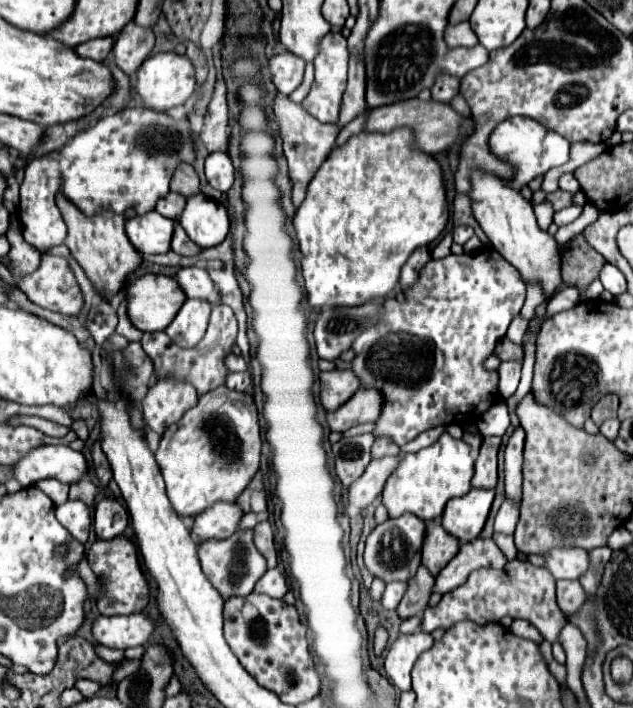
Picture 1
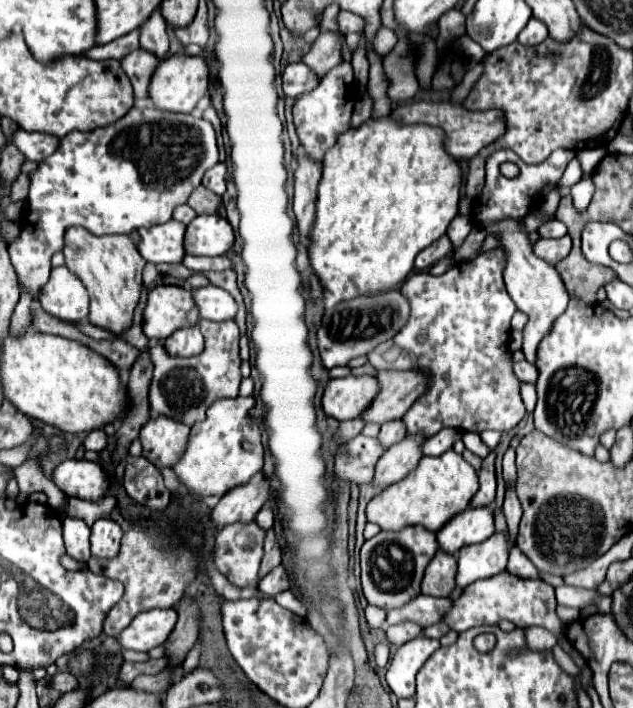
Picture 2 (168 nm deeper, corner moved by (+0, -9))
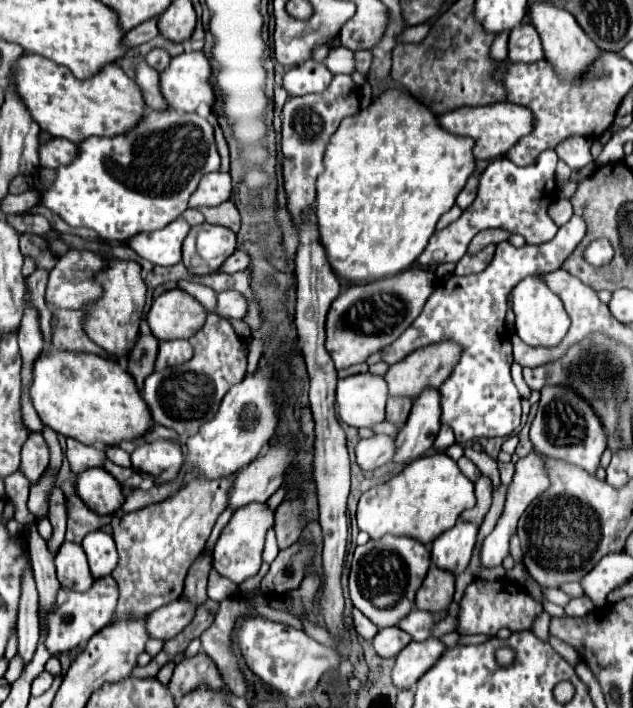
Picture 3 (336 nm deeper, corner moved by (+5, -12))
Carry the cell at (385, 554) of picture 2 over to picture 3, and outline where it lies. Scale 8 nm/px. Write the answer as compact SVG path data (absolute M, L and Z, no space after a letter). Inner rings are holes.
M384 536L370 540L364 546L356 546L348 588L352 604L366 614L378 628L396 626L414 608L414 596L430 568L430 550L412 538Z

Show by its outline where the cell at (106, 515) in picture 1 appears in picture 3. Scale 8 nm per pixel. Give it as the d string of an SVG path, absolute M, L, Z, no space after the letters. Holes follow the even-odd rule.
M102 530L90 532L90 536L82 540L82 548L88 556L88 564L90 564L90 572L94 580L108 576L116 568L118 554L116 554L114 540L110 534Z

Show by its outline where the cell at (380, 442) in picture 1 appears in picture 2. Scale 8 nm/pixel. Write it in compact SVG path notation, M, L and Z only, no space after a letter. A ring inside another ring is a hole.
M389 421L381 427L381 433L379 433L379 443L383 449L389 449L391 445L403 441L405 433L403 433L403 423L401 421Z

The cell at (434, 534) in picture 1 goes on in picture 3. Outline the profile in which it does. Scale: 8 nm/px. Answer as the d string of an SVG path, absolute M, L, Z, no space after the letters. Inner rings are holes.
M430 566L420 590L416 592L416 608L426 612L442 612L454 596L454 574Z

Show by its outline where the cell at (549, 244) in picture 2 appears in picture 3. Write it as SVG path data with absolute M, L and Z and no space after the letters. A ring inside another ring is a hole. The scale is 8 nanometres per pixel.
M572 216L568 224L564 224L558 234L554 236L554 240L540 244L540 246L522 246L522 248L514 248L508 242L500 242L496 248L496 256L490 262L490 266L480 272L480 274L470 274L470 276L452 276L448 278L444 284L440 284L432 296L428 298L422 314L412 322L412 326L390 346L386 346L382 350L382 360L388 364L396 364L398 360L406 358L410 352L428 346L430 342L440 342L440 340L456 340L458 344L462 344L464 352L460 362L456 364L454 372L450 374L450 378L442 384L440 392L442 392L442 424L448 424L454 428L456 434L456 442L468 442L468 440L476 440L476 438L490 438L490 436L510 436L518 426L520 426L520 394L512 382L510 376L510 366L512 366L512 344L510 344L510 334L506 330L506 300L510 290L524 280L526 276L532 274L546 274L546 272L554 272L558 270L564 260L574 252L574 248L580 244L580 240L586 234L586 220L582 220L580 216Z

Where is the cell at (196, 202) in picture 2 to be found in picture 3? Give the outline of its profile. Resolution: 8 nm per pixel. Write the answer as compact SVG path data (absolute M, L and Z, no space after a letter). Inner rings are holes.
M224 202L220 206L212 206L212 208L200 208L200 212L206 216L206 222L216 224L216 226L224 226L232 232L240 230L240 214L236 212L234 202Z

